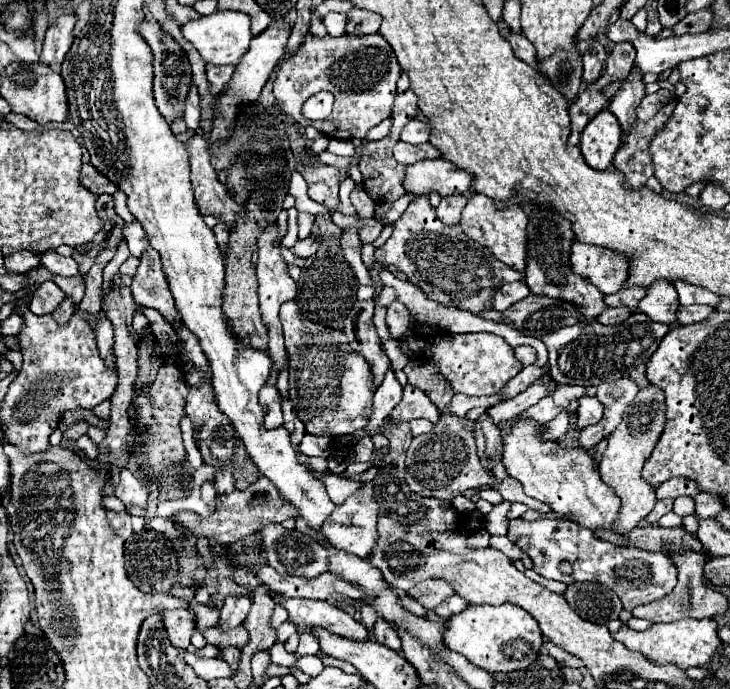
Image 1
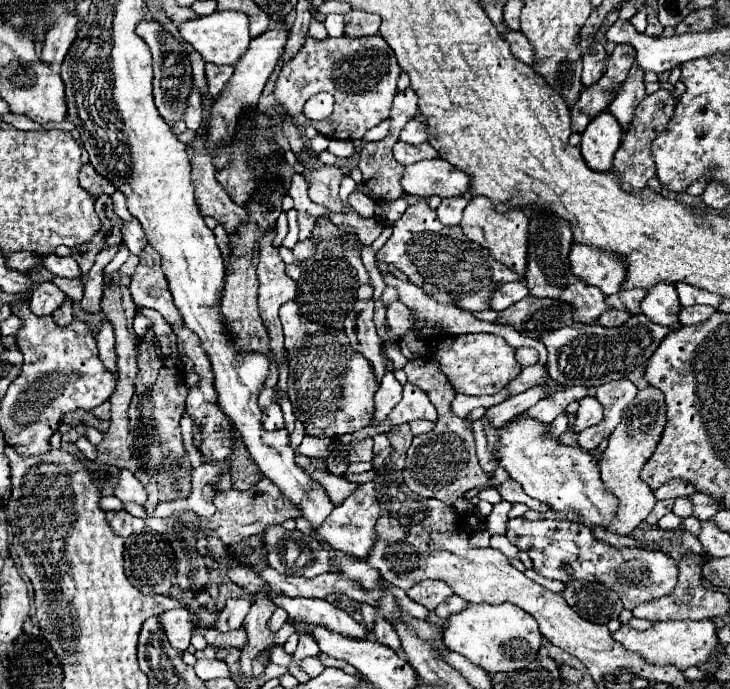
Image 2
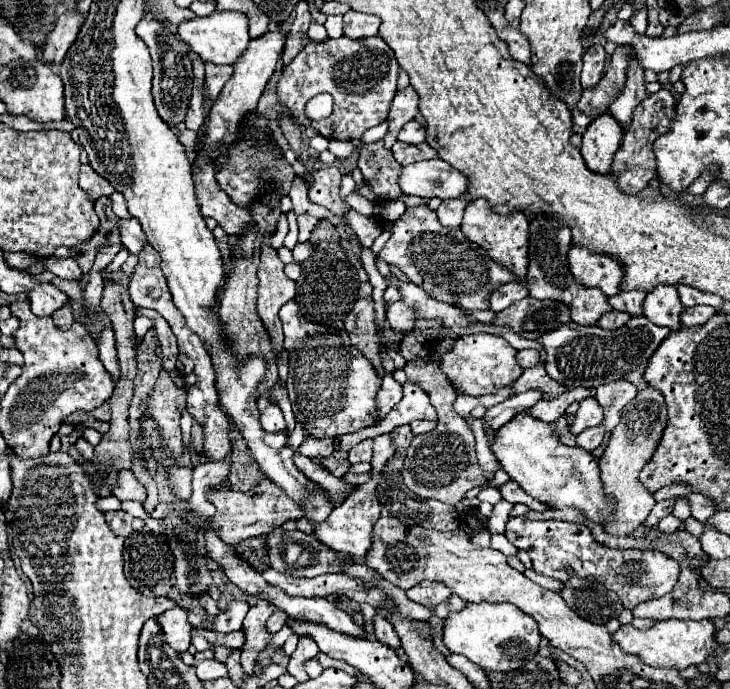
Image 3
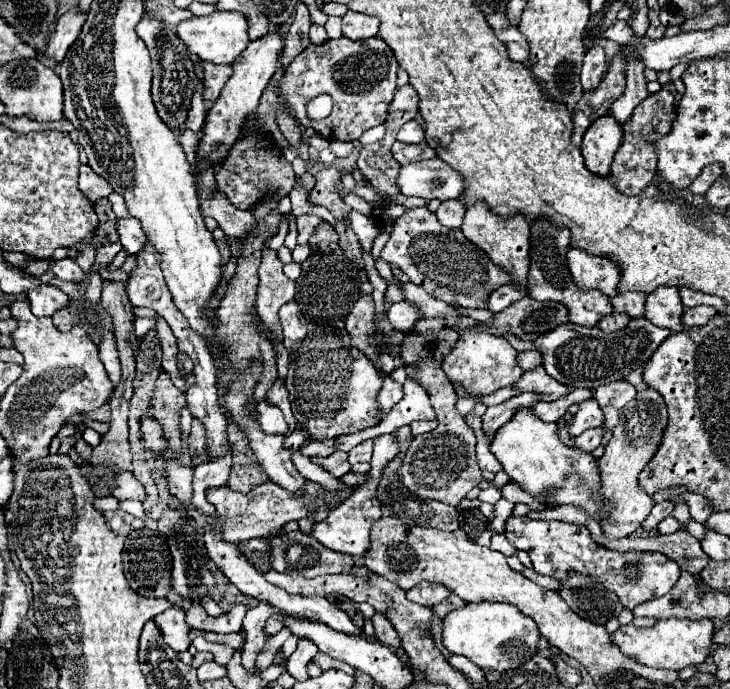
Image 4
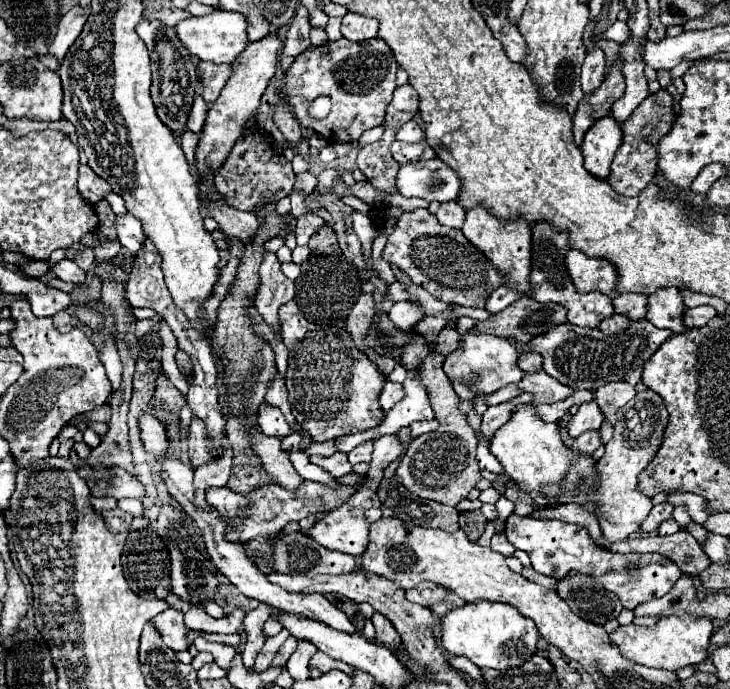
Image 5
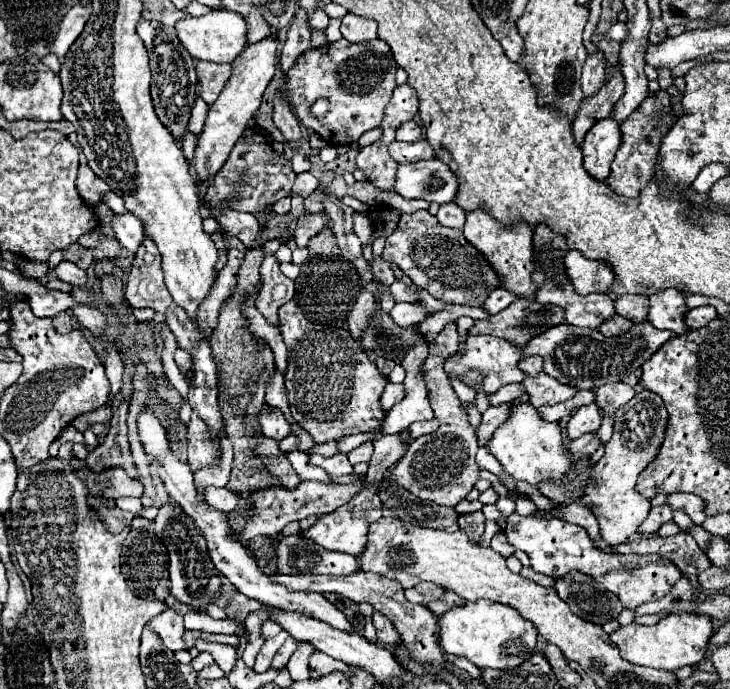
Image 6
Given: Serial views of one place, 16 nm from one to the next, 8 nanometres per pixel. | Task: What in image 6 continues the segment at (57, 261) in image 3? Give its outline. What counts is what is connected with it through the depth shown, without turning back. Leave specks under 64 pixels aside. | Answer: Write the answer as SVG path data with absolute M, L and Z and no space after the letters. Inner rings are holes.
M62 260L56 268L54 268L56 276L64 282L70 282L74 286L80 286L84 288L86 286L86 272L82 268L78 268L74 262L68 262L68 260Z

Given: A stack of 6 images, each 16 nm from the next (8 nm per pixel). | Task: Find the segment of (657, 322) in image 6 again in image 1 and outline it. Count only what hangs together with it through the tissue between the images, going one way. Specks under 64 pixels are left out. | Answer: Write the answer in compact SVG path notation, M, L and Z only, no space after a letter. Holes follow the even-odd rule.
M656 280L656 284L650 284L646 288L646 296L640 300L638 310L648 314L656 322L676 322L676 310L678 310L678 294L668 280Z

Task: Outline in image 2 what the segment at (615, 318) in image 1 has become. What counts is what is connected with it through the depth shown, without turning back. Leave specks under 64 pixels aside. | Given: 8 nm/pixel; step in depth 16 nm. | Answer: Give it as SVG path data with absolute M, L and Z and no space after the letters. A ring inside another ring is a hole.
M608 308L600 318L598 318L598 322L602 324L602 326L616 326L616 324L624 324L624 320L628 320L628 316L630 316L630 312L628 310L624 310L624 308Z

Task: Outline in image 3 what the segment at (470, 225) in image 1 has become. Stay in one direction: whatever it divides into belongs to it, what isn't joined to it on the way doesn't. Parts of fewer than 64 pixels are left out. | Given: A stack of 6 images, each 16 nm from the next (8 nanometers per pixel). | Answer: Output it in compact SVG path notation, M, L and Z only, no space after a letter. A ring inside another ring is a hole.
M476 198L466 206L464 220L462 220L460 228L462 228L462 232L466 234L468 240L486 248L488 254L496 262L500 262L502 266L506 266L508 270L518 274L520 282L524 282L526 268L528 268L528 218L526 218L524 212L514 210L514 212L508 212L508 214L498 214L488 204L488 200Z

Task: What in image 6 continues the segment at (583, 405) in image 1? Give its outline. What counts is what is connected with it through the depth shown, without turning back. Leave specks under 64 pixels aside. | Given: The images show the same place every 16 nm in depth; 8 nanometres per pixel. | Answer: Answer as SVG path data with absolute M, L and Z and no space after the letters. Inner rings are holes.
M596 402L580 406L578 412L570 418L568 422L568 438L578 438L584 432L596 432L602 424L602 416L600 416L600 408Z

